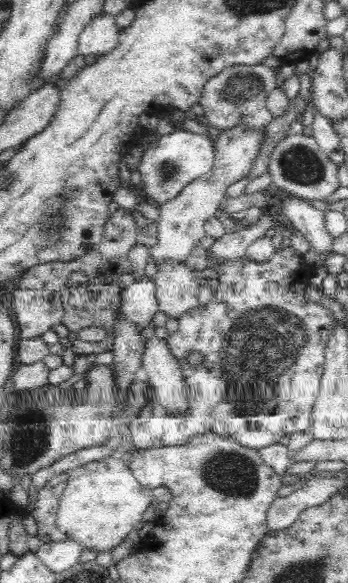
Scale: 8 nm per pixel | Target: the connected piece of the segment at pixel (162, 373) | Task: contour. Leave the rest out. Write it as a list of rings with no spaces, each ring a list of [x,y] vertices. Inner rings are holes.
[[[157,336],[145,341],[141,369],[148,374],[156,403],[179,416],[187,408],[187,385],[182,363],[177,361],[166,342],[166,338]]]

